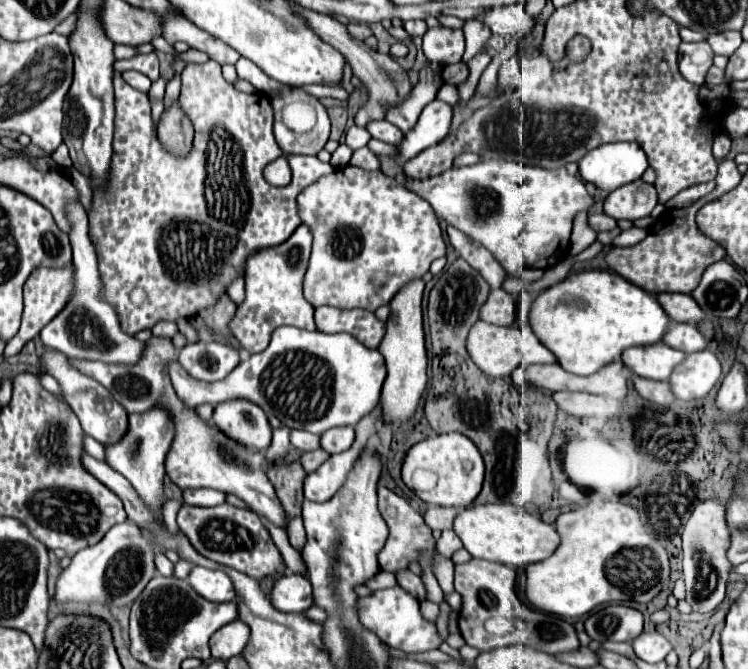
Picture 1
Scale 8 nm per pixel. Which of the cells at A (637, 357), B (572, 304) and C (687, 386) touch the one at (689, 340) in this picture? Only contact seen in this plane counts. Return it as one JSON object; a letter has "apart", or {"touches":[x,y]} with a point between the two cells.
{"A":{"touches":[672,347]},"B":{"touches":[666,332]},"C":{"touches":[696,351]}}

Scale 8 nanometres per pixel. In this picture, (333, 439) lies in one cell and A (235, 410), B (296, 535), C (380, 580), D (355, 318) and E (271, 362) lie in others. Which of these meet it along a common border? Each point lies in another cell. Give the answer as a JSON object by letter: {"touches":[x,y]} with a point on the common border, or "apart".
{"A":"apart","B":"apart","C":"apart","D":"apart","E":{"touches":[337,426]}}

